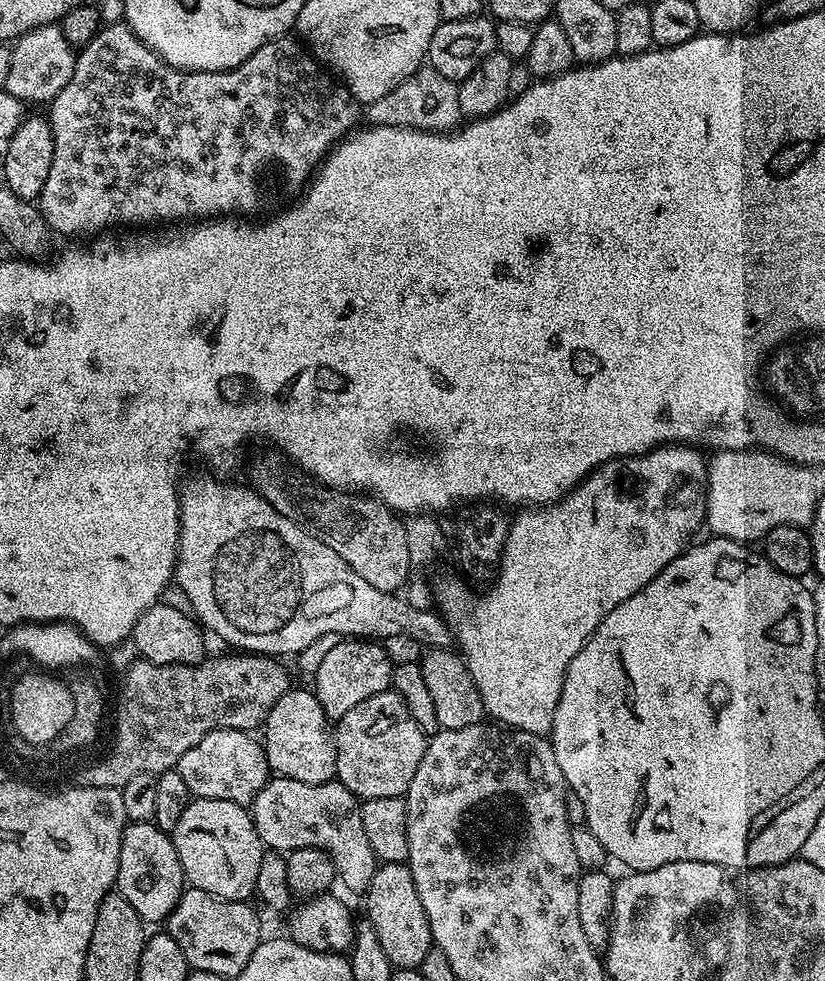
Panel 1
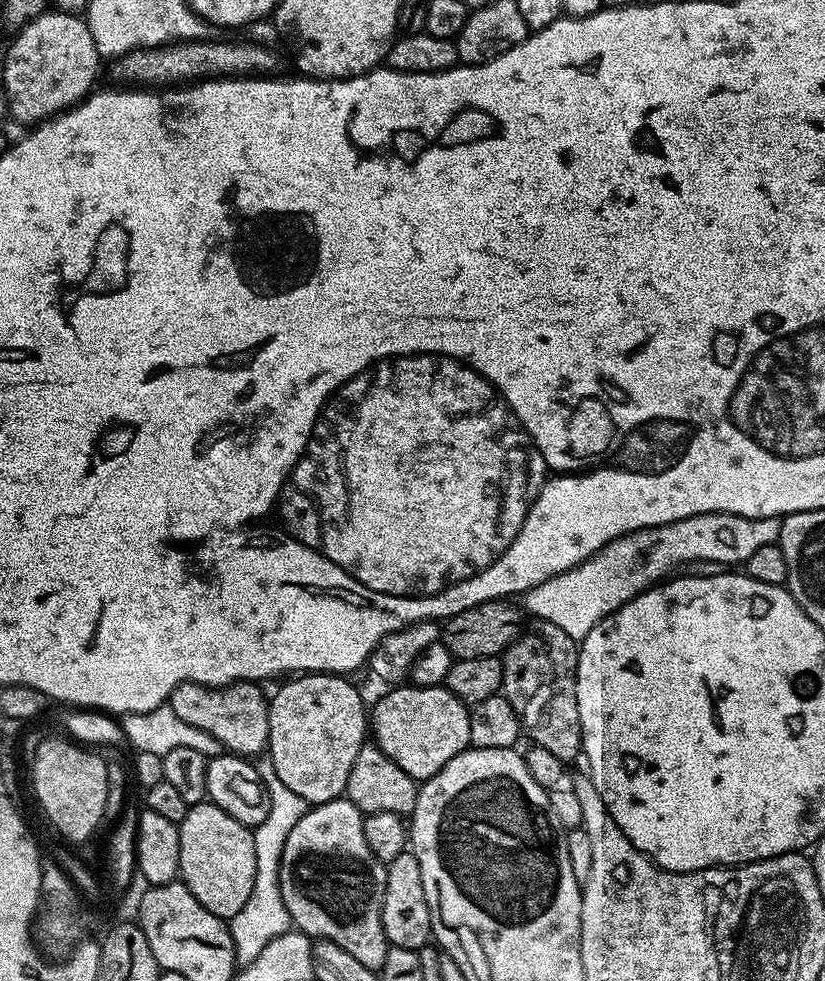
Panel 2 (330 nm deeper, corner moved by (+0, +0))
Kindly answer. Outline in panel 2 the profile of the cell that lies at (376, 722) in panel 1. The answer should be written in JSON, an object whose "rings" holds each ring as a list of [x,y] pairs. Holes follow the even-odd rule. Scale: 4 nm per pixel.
{"rings":[[[396,686],[388,690],[376,705],[371,705],[370,736],[390,762],[402,766],[410,778],[423,782],[438,774],[450,758],[470,747],[470,708],[447,686]]]}

